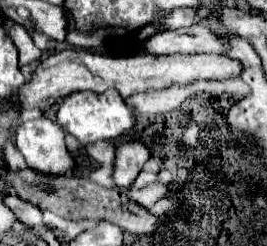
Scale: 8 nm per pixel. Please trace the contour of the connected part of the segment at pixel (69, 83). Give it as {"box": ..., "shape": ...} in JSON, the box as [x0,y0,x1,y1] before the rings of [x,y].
{"box":[18,50,244,108],"shape":[[[64,50],[58,54],[48,56],[38,64],[34,70],[34,78],[24,84],[18,92],[20,108],[50,108],[56,98],[64,98],[68,92],[76,90],[92,90],[92,92],[104,92],[104,90],[116,90],[126,100],[134,92],[148,92],[148,90],[164,90],[174,84],[194,84],[200,80],[226,80],[226,78],[238,78],[244,72],[244,66],[240,60],[222,56],[222,54],[166,54],[166,56],[154,56],[154,54],[132,54],[132,56],[106,56],[102,52],[90,52],[90,50]]]}

